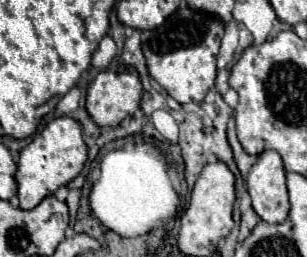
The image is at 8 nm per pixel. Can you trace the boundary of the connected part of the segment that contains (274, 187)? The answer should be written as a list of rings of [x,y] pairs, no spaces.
[[[265,150],[263,154],[259,154],[255,166],[251,168],[251,172],[247,176],[247,192],[253,200],[253,210],[257,212],[257,216],[263,222],[281,224],[283,220],[287,220],[289,196],[287,196],[287,188],[285,188],[285,168],[283,168],[281,156],[275,150]]]

